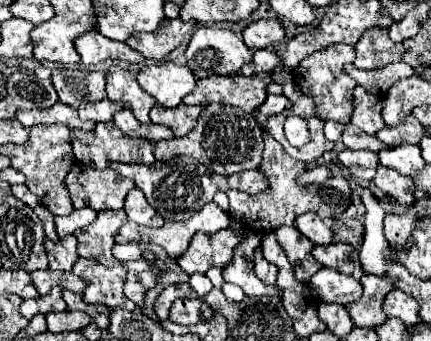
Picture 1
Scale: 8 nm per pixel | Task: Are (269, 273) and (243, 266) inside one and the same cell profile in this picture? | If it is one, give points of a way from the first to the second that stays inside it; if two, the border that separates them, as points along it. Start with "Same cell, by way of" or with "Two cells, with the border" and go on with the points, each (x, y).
Two cells, with the border (257, 251), (255, 253), (254, 258), (255, 273), (260, 278), (264, 279), (266, 284), (275, 285)

